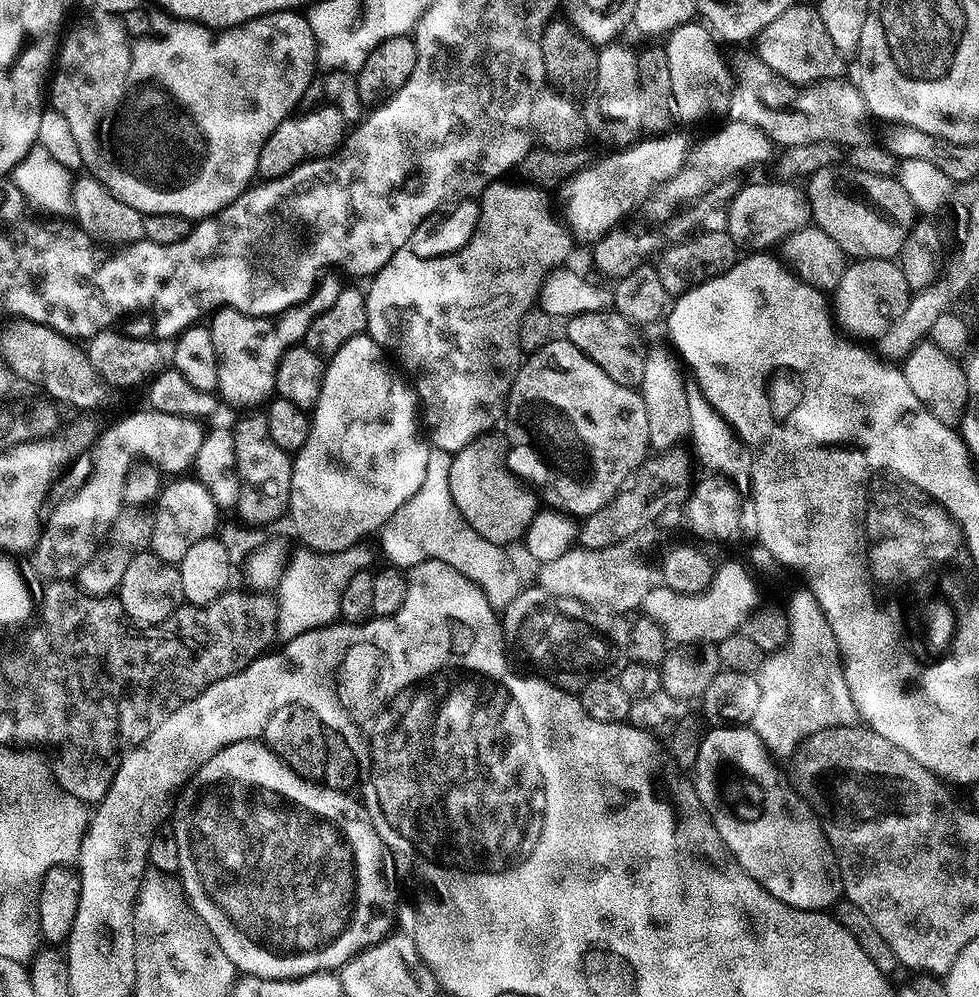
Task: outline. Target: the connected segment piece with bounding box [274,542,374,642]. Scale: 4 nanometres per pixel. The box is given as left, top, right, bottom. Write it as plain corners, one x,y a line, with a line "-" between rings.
359,542
347,547
346,550
324,553
300,548
297,553
295,551
291,555
274,594
274,599
278,606
276,634
281,641
290,641
308,632
310,629
325,628
339,617
342,590
346,588
347,582
350,582
354,574
360,571
367,571
372,566
370,564
374,558
374,554
367,544
366,542

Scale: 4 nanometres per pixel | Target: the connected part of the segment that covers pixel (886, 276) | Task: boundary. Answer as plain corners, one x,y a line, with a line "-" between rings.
856,258
845,267
842,278
835,286
834,295
830,300
830,308
834,313
834,320
839,331
860,342
868,342
864,340
876,342
890,326
890,322
894,322
894,318
898,318
898,314
906,310
910,299
910,289
895,259

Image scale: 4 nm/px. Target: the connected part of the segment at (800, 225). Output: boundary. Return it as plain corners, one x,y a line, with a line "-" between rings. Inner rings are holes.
776,182
780,184
750,184
745,183
727,208
727,229
726,231
735,238
737,245
748,247
748,250
768,250
771,246
779,245
790,234
809,227
813,223
812,207
808,201
807,191
800,188
796,182

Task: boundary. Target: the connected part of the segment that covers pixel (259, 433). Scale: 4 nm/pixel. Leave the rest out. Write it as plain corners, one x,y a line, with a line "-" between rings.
244,414
230,431
234,438
234,458
236,474
240,477
240,493
234,509
239,523
249,528
263,529
264,524
272,524
280,515
288,512
288,499
292,485
293,457
283,452
270,438
270,426
266,426
263,414

